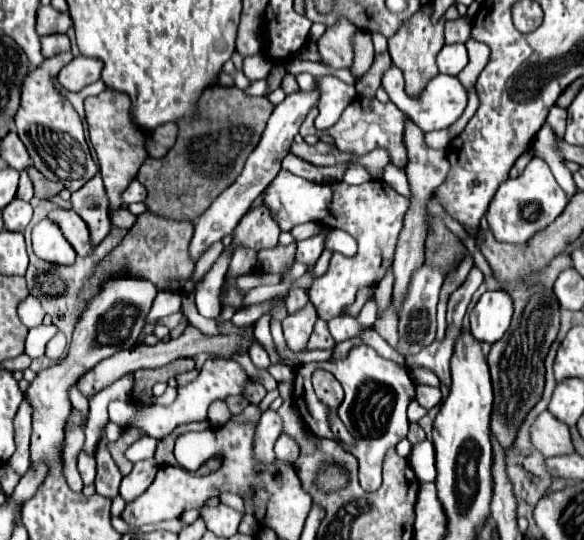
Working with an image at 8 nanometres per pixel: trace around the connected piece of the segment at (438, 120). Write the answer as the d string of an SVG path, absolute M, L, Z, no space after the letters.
M394 65L384 73L382 85L384 85L386 93L390 95L390 101L392 101L398 109L402 109L402 113L406 113L424 133L450 127L450 125L462 115L462 111L466 109L466 103L468 103L468 93L464 93L464 87L462 87L460 81L458 81L456 77L452 77L452 75L436 75L436 77L426 85L426 89L420 93L420 97L416 97L416 99L406 95L402 72L397 67L394 67Z

